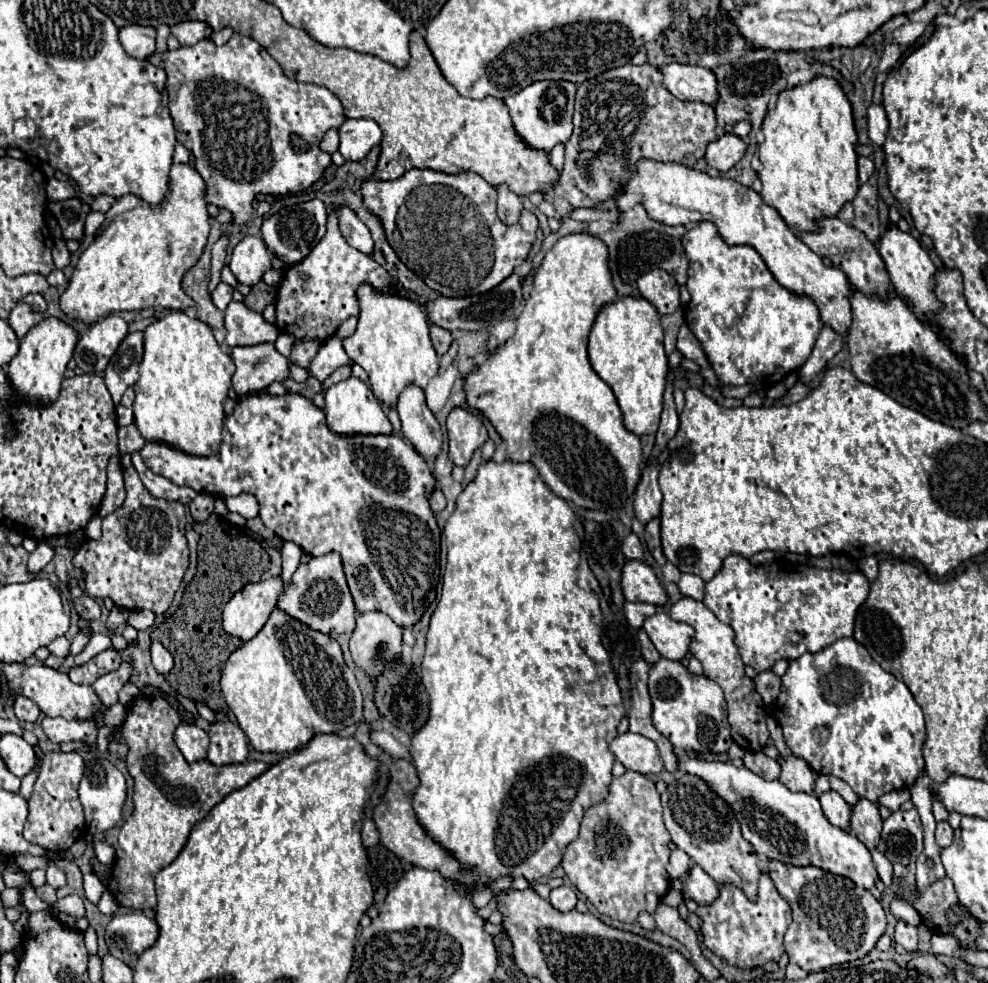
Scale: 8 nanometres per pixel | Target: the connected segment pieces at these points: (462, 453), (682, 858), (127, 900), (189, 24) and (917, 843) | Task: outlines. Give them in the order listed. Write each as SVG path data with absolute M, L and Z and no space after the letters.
M455 408L447 418L449 430L449 460L465 468L477 448L487 440L487 430L479 418L469 414L465 408Z
M675 848L675 850L671 852L669 864L667 864L667 872L669 872L669 876L671 876L671 878L679 878L681 874L687 872L689 866L691 866L691 858L689 858L683 850Z
M163 698L133 700L123 724L121 740L129 744L127 770L135 780L135 810L119 832L117 856L111 872L117 888L109 888L109 892L115 896L119 906L133 908L137 912L153 910L157 906L153 878L179 856L191 828L201 822L227 794L247 786L271 766L257 760L229 766L215 766L207 759L189 764L173 742L177 724L177 710Z
M187 20L187 22L179 22L171 28L171 34L179 40L181 46L193 46L205 38L211 38L213 30L209 24L203 24L199 20Z
M915 808L911 810L897 810L893 812L885 822L883 822L883 832L881 832L881 842L877 846L893 864L901 862L901 864L911 864L915 862L915 858L923 852L923 826L919 820L919 814Z

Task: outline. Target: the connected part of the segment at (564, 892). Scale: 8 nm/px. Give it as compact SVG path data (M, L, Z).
M559 886L559 888L551 890L551 900L549 902L561 912L569 912L577 904L577 894L571 886Z

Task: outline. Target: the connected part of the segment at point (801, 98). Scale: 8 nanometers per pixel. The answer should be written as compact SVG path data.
M817 76L811 82L795 88L787 88L779 94L773 110L767 112L763 126L763 142L759 144L759 160L763 170L759 178L763 182L761 198L765 204L773 206L783 220L797 230L815 230L815 220L819 218L835 218L843 204L851 202L859 190L857 178L857 132L853 124L851 102L847 100L843 88L837 80Z

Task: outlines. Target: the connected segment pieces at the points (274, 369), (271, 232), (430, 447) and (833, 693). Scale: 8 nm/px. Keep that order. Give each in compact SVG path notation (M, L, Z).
M271 342L237 346L233 348L231 358L237 368L233 374L233 388L239 396L265 392L273 382L291 378L291 360L283 356Z
M315 198L309 202L279 210L277 214L273 214L271 218L267 218L263 222L261 234L263 234L263 240L271 252L275 252L285 264L295 266L295 264L303 262L309 256L309 252L321 242L321 238L327 232L325 226L327 226L327 208L321 200Z
M407 384L397 398L397 412L403 424L403 436L423 458L435 458L443 444L443 434L435 414L427 408L425 390Z
M843 638L827 646L823 652L807 652L801 658L791 660L781 682L781 694L771 706L771 714L781 726L785 742L793 754L807 760L817 774L831 774L845 780L859 798L867 798L875 804L887 792L913 786L923 768L923 712L909 688L885 672L859 642Z

